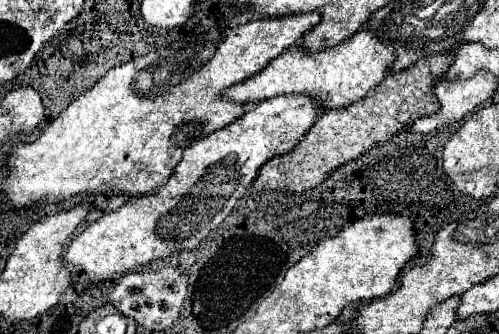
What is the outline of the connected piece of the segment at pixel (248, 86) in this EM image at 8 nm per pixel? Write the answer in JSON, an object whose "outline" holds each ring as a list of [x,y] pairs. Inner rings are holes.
{"outline":[[[357,31],[347,41],[315,55],[303,55],[299,49],[287,49],[265,65],[257,75],[225,89],[221,97],[235,103],[257,103],[287,93],[307,93],[321,109],[343,109],[363,99],[393,63],[393,47],[379,43],[369,31]]]}

